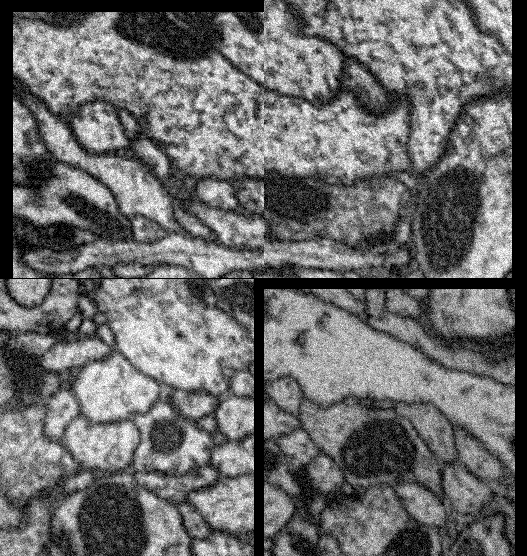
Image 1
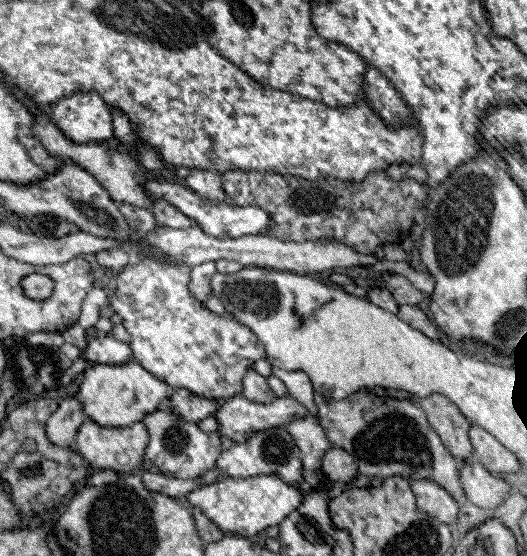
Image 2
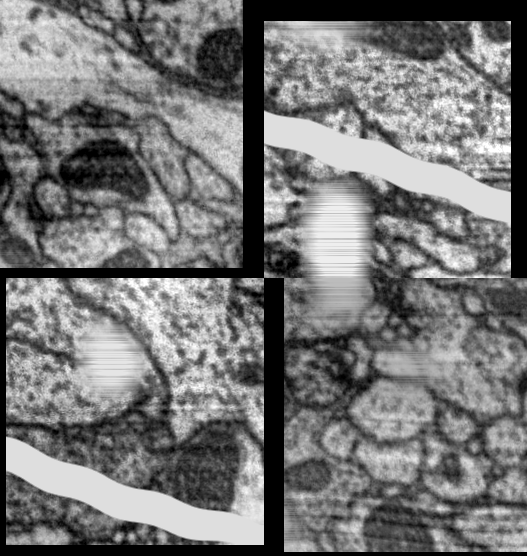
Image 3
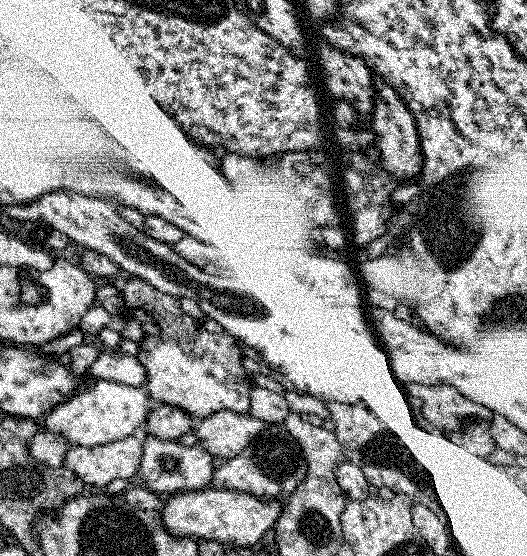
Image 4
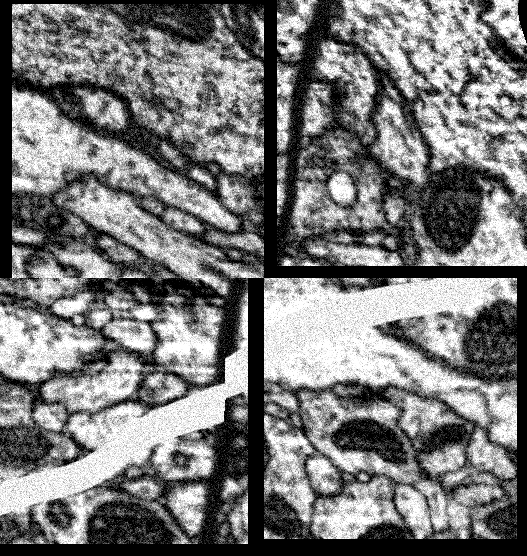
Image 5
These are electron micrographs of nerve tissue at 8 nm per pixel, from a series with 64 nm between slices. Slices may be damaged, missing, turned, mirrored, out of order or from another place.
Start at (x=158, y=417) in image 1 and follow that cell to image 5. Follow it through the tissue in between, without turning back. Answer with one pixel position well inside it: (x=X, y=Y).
(x=176, y=460)

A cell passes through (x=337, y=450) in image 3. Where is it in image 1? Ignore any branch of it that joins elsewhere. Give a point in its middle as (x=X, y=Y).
(x=64, y=407)

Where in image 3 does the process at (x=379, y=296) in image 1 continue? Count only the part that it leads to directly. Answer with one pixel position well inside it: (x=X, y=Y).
(x=94, y=18)

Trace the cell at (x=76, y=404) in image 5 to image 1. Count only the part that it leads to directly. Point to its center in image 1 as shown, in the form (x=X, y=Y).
(x=111, y=390)

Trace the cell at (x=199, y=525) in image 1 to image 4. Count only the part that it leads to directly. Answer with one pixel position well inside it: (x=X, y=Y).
(x=211, y=551)

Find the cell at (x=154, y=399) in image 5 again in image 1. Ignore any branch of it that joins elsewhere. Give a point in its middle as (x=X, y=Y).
(x=197, y=404)

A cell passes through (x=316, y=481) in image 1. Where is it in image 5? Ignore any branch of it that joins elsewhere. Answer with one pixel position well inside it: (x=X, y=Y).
(x=325, y=479)

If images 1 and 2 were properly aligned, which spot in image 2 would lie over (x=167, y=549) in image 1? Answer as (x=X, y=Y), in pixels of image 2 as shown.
(x=177, y=549)

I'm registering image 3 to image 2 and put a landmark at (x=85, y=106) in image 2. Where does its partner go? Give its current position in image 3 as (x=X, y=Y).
(x=336, y=113)

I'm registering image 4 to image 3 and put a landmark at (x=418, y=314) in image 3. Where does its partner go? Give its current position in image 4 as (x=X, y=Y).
(x=137, y=315)

